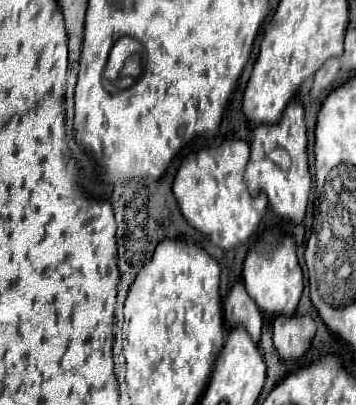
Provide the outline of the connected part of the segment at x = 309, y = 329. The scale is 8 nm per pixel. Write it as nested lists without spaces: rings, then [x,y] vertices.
[[[277,315],[273,343],[283,359],[299,359],[309,349],[317,327],[309,315]]]

